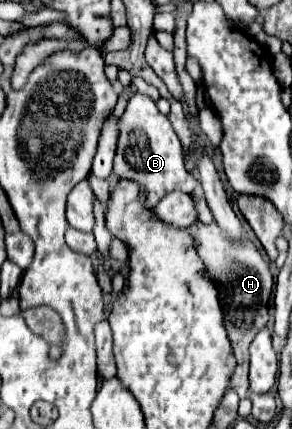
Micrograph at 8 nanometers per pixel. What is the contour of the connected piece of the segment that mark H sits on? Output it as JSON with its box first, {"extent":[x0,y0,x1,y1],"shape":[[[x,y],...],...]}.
{"extent":[193,223,273,399],"shape":[[[217,223],[199,225],[193,239],[195,239],[197,253],[205,265],[205,273],[209,275],[213,283],[217,283],[219,301],[223,303],[223,319],[225,319],[223,323],[225,323],[225,331],[227,331],[227,337],[231,341],[231,347],[237,359],[235,373],[231,375],[231,387],[241,399],[245,399],[249,391],[249,379],[247,379],[249,343],[259,333],[259,329],[267,325],[267,319],[269,319],[265,301],[269,301],[271,291],[273,291],[271,263],[261,257],[261,253],[249,239],[231,241],[229,237],[225,237]]]}

